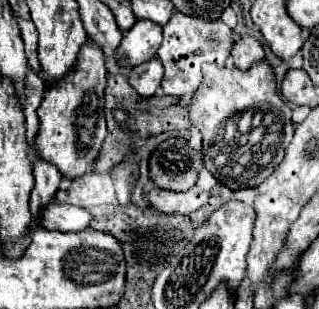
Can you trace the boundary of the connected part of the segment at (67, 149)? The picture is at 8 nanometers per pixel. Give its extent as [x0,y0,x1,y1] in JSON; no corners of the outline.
[31,42,105,178]

